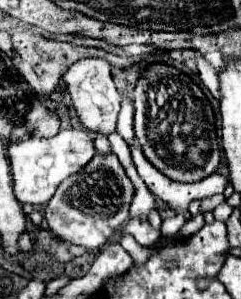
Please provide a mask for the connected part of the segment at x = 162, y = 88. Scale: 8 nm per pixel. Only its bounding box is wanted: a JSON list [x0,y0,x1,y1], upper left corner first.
[135,65,219,183]

